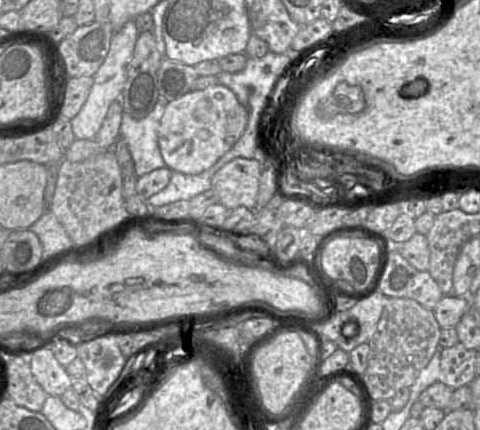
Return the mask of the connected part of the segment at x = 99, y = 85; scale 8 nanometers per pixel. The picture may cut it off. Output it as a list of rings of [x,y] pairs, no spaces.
[[[129,20],[119,31],[115,31],[108,54],[93,75],[94,84],[89,96],[78,114],[70,122],[76,139],[94,139],[100,130],[110,105],[120,99],[127,80],[128,66],[132,60],[135,44],[139,36],[134,20]]]

